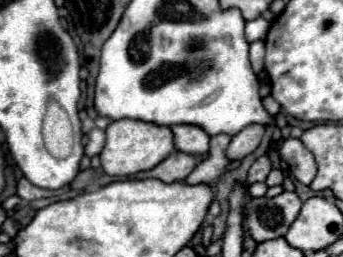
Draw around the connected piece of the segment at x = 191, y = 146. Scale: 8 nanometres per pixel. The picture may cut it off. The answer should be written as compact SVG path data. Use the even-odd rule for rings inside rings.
M174 125L174 143L178 151L184 153L194 153L194 155L202 155L208 151L208 143L210 143L210 135L206 135L206 131L202 131L202 127L198 125Z

